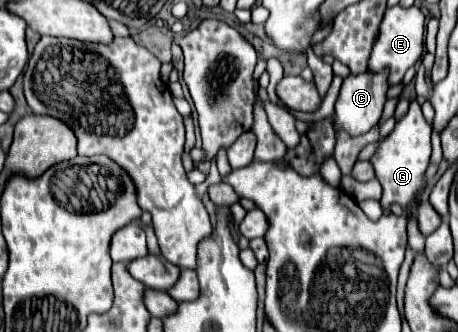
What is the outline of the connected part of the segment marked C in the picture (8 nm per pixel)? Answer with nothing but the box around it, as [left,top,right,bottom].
[334,70,388,136]

